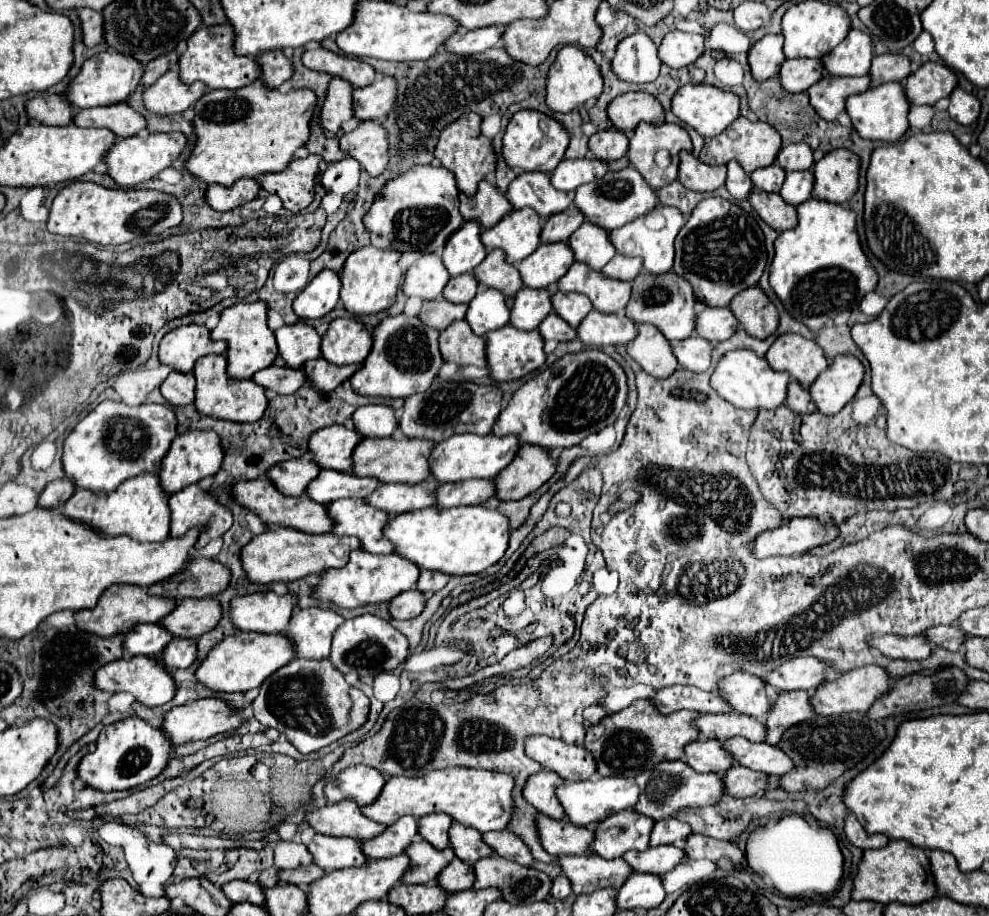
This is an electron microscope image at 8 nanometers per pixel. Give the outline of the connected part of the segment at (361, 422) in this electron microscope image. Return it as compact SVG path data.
M383 404L361 406L353 412L351 420L363 438L387 438L397 428L395 410Z

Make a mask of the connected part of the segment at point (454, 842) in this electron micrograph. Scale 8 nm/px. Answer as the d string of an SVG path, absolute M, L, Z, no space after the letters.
M463 824L451 826L449 842L451 842L451 848L455 850L457 858L461 858L467 864L469 862L475 864L481 858L493 856L491 848L487 848L487 844L483 844L483 834L475 832L471 828L463 828Z

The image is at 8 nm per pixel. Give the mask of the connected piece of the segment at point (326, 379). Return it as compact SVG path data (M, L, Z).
M323 358L309 360L307 364L303 364L307 380L311 382L313 388L319 388L319 392L323 392L323 394L333 392L333 388L337 388L347 378L351 378L351 374L355 374L357 368L361 368L361 364L335 366L335 364L329 364Z

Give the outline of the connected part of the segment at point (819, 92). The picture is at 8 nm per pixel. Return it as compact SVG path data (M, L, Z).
M869 76L821 78L815 86L811 86L811 90L807 90L809 102L823 120L833 122L833 120L837 120L839 112L843 112L845 98L849 98L851 94L865 92L869 88L869 82L871 82Z

